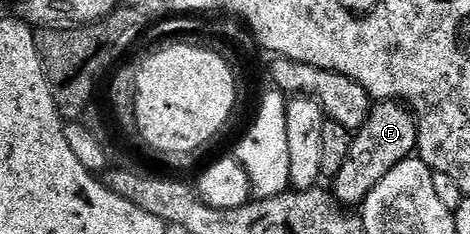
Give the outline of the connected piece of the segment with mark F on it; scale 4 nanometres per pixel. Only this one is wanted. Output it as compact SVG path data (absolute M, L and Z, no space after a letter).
M379 101L371 104L370 114L353 134L353 141L344 165L333 177L332 192L335 201L343 207L358 207L365 201L376 183L396 167L396 163L415 156L418 148L418 121L413 112L400 101Z

